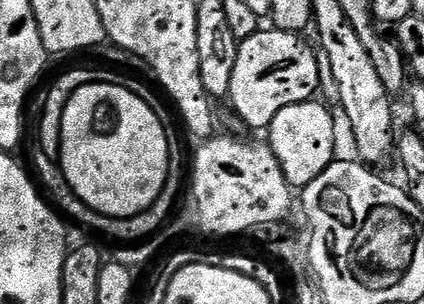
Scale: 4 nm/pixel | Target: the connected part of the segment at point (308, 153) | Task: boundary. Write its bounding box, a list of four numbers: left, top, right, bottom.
[266,101,337,189]

